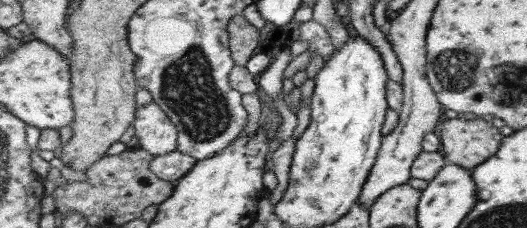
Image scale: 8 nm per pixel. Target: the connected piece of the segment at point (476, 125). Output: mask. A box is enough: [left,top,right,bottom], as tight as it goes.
[441,117,502,171]

